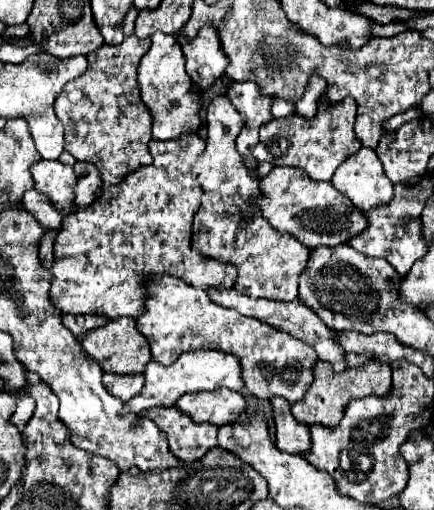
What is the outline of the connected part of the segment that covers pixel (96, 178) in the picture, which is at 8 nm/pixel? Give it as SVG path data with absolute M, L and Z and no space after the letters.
M76 162L74 172L76 172L76 176L82 176L82 178L78 178L78 186L76 186L76 204L88 206L98 198L98 192L102 188L100 170L94 164Z

